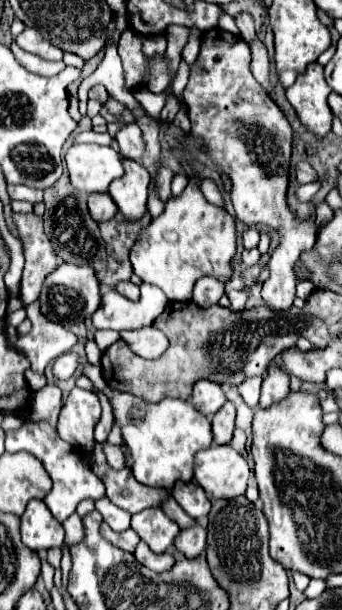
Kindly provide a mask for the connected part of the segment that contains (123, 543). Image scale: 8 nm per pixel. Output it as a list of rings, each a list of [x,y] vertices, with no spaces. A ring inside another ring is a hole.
[[[106,523],[100,525],[100,533],[102,533],[102,537],[104,537],[106,541],[110,541],[112,545],[116,545],[116,547],[120,547],[120,549],[124,549],[124,551],[130,551],[130,553],[136,549],[136,545],[138,545],[138,541],[140,541],[140,537],[138,537],[132,529],[126,529],[126,531],[122,531],[122,533],[116,533],[116,531],[112,531]]]

